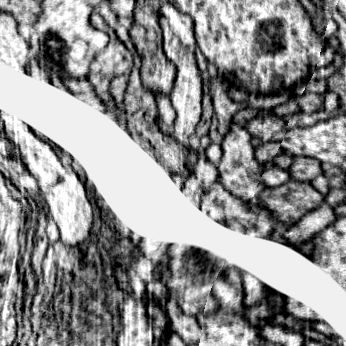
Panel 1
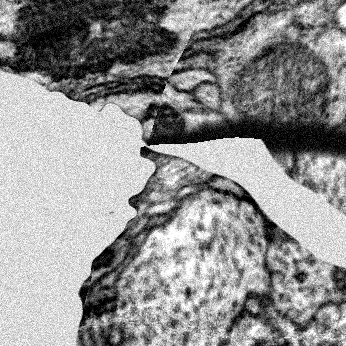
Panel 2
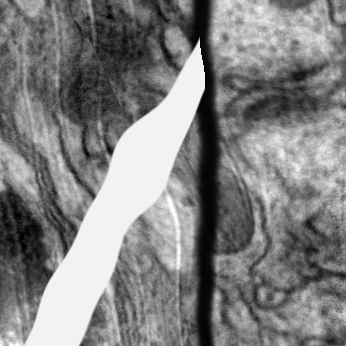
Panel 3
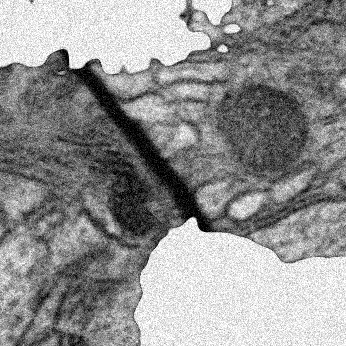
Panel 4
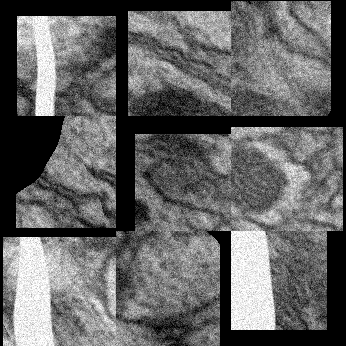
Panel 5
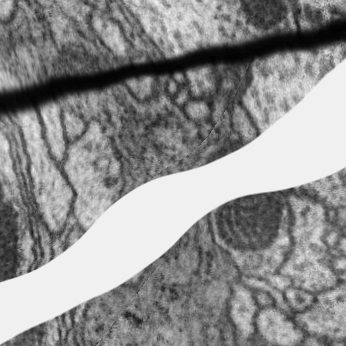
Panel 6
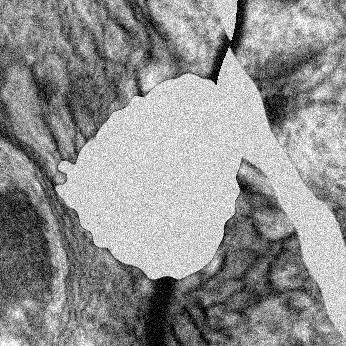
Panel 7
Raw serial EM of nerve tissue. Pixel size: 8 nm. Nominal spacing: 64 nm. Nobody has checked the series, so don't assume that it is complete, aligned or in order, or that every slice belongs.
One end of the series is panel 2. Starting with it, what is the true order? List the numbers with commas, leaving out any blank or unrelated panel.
2, 4, 6, 3, 7, 5, 1

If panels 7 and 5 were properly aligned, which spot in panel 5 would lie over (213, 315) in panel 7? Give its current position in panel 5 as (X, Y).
(338, 207)

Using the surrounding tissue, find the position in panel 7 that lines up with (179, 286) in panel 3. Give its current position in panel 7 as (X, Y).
(129, 272)

